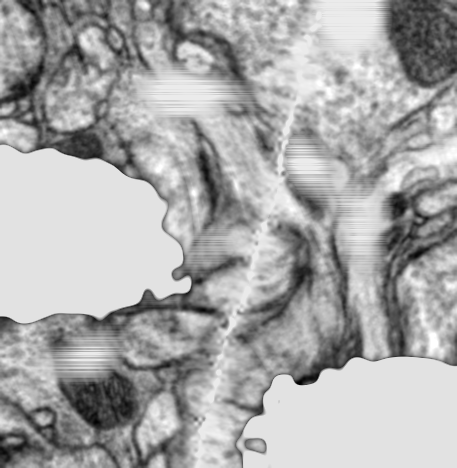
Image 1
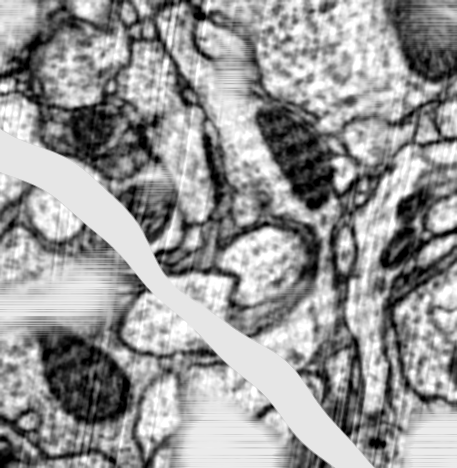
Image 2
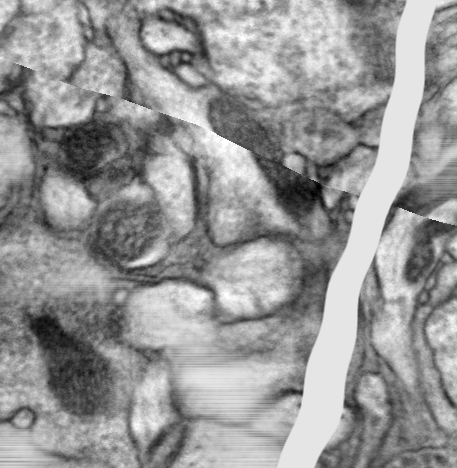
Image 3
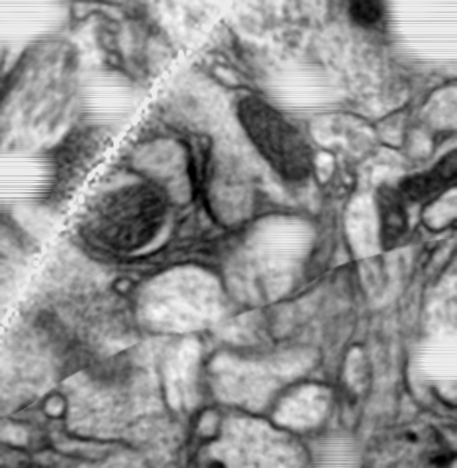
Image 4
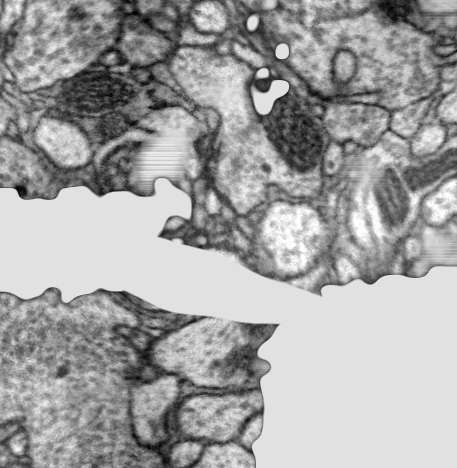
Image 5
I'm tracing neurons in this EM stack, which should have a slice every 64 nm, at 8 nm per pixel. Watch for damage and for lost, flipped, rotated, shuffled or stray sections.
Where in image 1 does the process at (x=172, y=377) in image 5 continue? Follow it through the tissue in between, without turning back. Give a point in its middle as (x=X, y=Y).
(x=161, y=418)

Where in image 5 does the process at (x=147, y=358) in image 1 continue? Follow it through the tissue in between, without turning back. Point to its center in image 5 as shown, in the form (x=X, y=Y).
(x=210, y=349)

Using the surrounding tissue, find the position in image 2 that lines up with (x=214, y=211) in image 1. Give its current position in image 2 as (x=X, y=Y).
(x=222, y=188)

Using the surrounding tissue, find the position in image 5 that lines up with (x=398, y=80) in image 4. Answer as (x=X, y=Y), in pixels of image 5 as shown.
(x=431, y=70)

